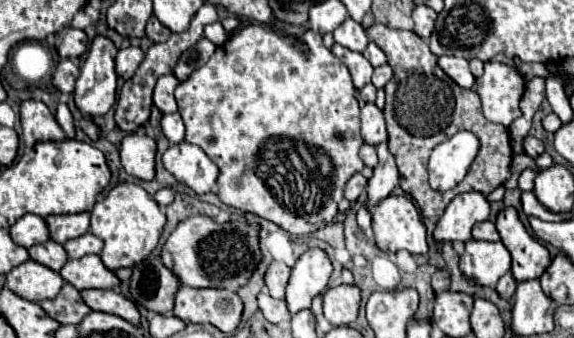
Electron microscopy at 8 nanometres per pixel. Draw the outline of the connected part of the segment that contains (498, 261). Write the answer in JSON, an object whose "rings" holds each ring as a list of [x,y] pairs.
{"rings":[[[470,240],[460,256],[460,270],[470,284],[494,286],[510,270],[512,258],[502,242]]]}

